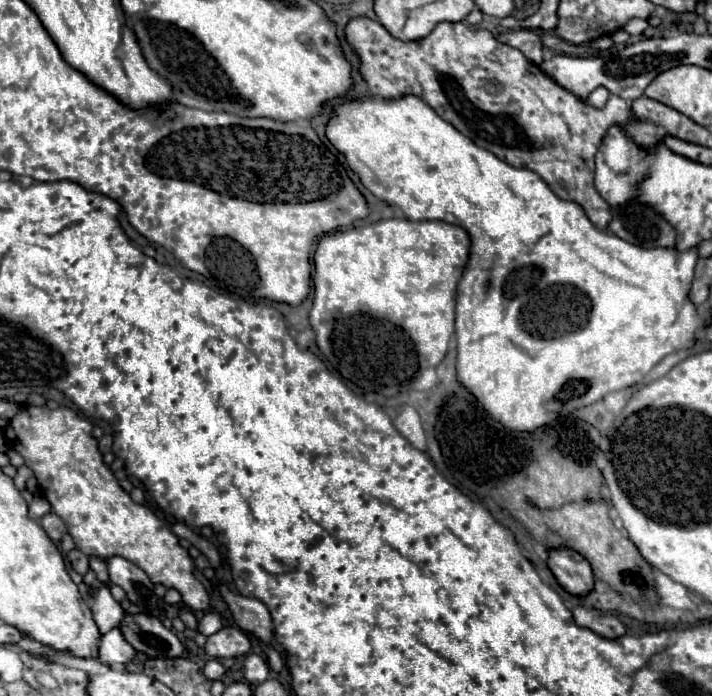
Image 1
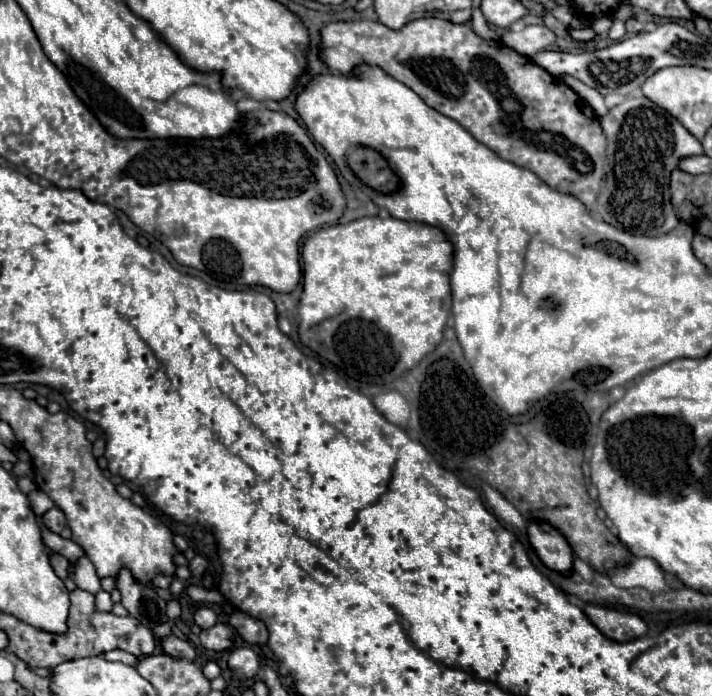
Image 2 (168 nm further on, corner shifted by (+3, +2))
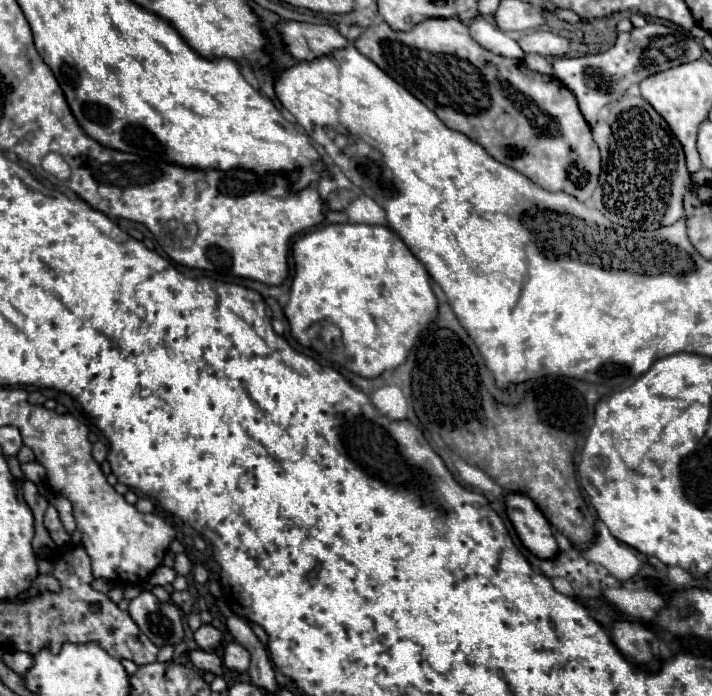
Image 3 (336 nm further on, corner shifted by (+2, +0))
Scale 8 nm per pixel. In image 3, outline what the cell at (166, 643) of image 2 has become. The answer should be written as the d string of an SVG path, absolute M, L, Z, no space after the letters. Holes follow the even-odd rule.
M189 650L189 660L193 662L195 668L203 670L203 672L213 672L217 676L223 674L221 670L221 660L217 654L211 654L211 652L205 652L205 650Z

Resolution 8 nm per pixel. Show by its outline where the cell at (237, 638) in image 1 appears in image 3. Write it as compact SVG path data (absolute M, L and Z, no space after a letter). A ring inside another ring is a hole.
M203 624L197 632L195 632L195 642L201 650L205 652L215 652L221 644L223 644L223 634L211 626L211 624Z

